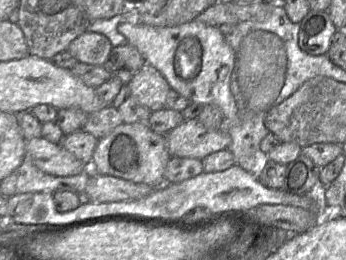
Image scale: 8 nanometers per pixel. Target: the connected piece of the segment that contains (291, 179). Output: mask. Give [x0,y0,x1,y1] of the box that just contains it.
[282,155,320,195]

